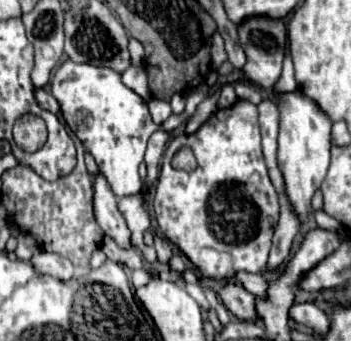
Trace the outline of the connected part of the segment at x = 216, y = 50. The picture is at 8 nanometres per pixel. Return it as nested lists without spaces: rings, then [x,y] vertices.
[[[218,31],[215,32],[212,38],[211,45],[211,62],[212,68],[218,70],[219,67],[227,60],[227,54],[224,48],[224,40]]]

